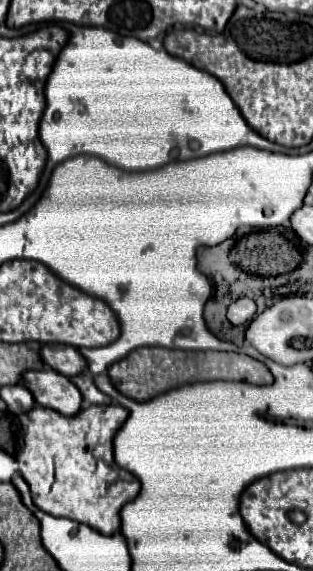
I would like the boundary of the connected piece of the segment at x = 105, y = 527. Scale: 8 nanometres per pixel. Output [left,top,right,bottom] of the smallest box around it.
[16,404,140,532]

